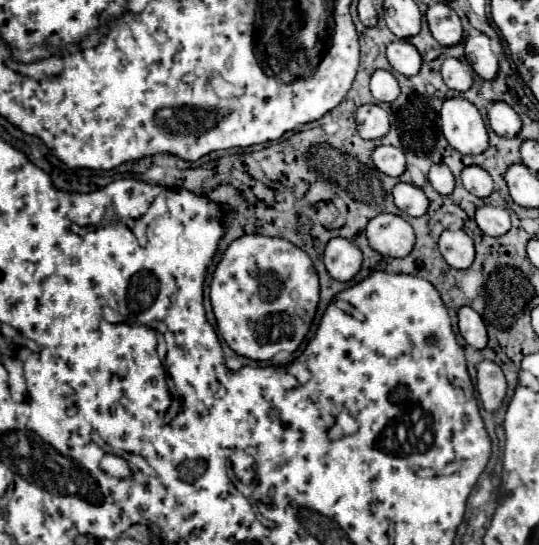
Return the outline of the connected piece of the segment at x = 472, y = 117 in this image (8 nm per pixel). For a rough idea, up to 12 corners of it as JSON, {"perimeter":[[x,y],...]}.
{"perimeter":[[466,98],[444,102],[442,132],[460,154],[488,150],[488,130]]}

